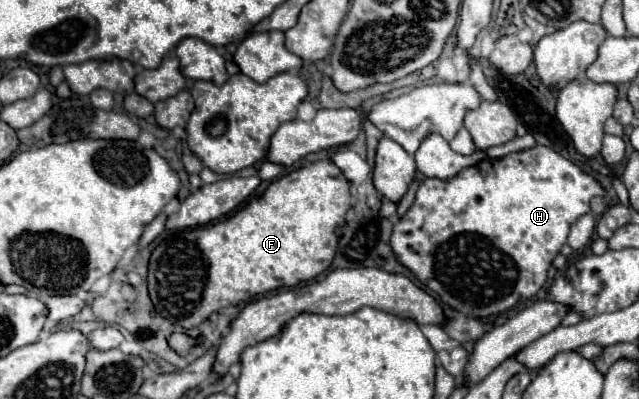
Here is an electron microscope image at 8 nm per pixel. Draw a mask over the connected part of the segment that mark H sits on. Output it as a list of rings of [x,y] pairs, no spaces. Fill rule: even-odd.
[[[534,145],[530,149],[524,149],[524,151],[516,151],[516,153],[510,153],[502,159],[482,159],[478,161],[476,165],[472,167],[466,167],[464,171],[460,171],[456,177],[448,179],[448,181],[442,181],[442,179],[424,179],[416,191],[416,199],[410,207],[410,211],[394,223],[394,231],[392,231],[392,237],[390,237],[390,247],[392,247],[392,253],[396,257],[396,261],[404,267],[408,267],[412,271],[412,275],[422,283],[422,285],[428,285],[428,289],[432,289],[440,301],[444,305],[448,305],[450,309],[456,309],[460,313],[464,313],[466,317],[476,317],[476,319],[486,319],[490,315],[498,315],[498,313],[504,313],[508,309],[512,309],[514,305],[522,303],[522,301],[528,301],[530,297],[534,297],[542,285],[546,283],[546,271],[548,267],[552,265],[552,261],[556,259],[556,255],[560,253],[560,247],[566,243],[566,237],[568,237],[568,231],[570,231],[570,225],[580,217],[584,215],[586,211],[590,211],[590,199],[592,197],[602,197],[604,195],[604,189],[588,175],[584,173],[580,167],[576,167],[572,161],[564,159],[560,153],[556,153],[554,149],[546,147],[546,145]]]

